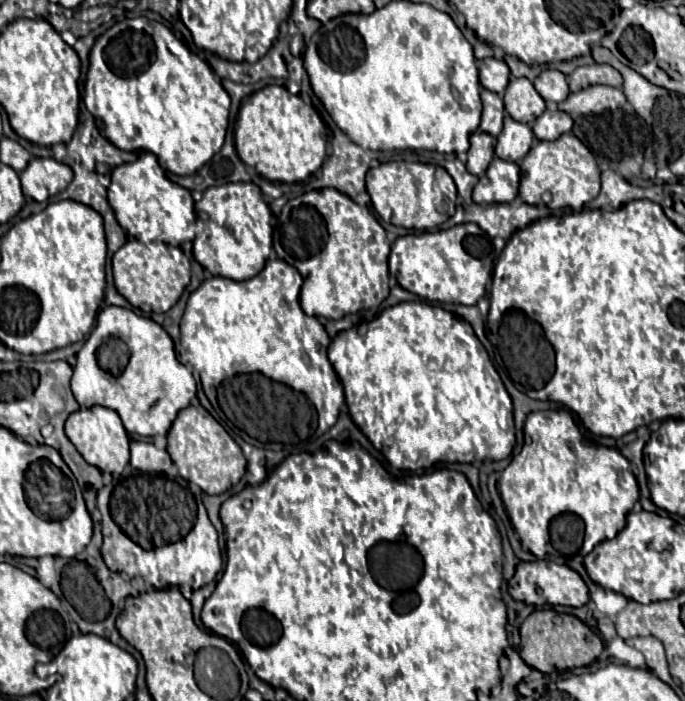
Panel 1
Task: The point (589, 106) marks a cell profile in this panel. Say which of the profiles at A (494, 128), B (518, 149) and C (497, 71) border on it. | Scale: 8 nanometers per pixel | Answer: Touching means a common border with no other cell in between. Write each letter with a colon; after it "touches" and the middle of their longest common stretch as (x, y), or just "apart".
A: apart
B: apart
C: apart

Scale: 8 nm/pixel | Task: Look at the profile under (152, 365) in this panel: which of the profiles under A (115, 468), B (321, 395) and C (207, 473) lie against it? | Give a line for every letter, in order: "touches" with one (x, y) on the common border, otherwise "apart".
A: touches (110, 409)
B: touches (183, 364)
C: touches (177, 415)

